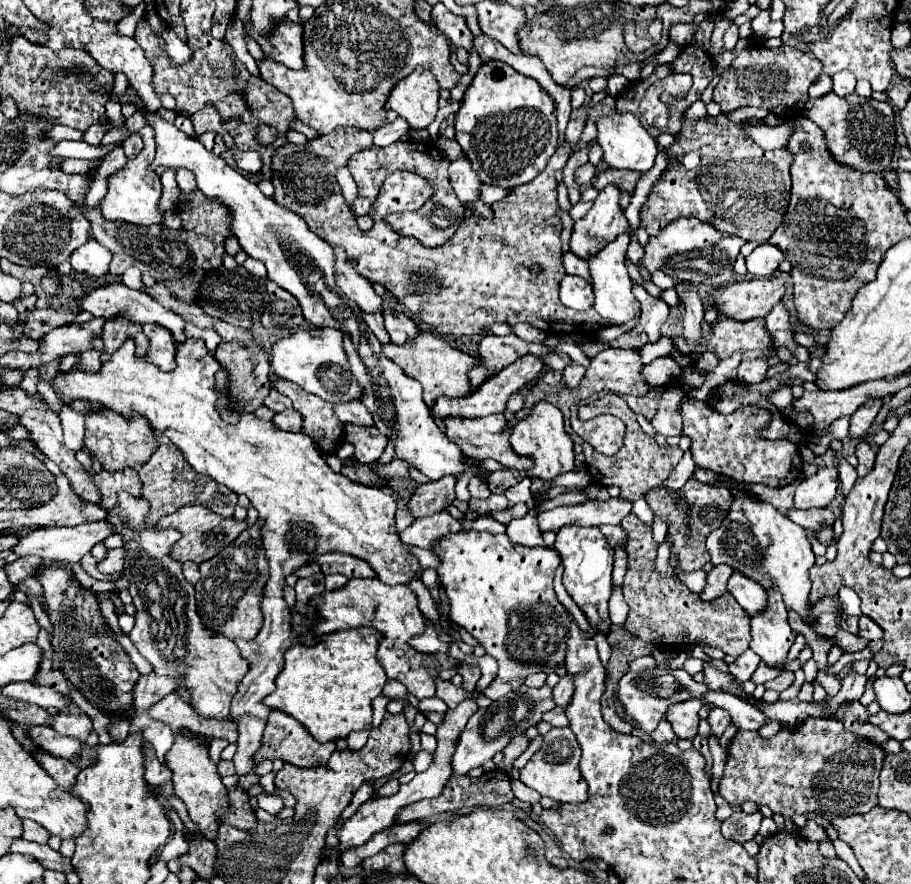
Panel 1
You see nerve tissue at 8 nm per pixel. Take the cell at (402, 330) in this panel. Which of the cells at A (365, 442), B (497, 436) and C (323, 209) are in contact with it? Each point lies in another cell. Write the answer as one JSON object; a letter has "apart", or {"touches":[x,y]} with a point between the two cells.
{"A":"apart","B":"apart","C":{"touches":[412,316]}}

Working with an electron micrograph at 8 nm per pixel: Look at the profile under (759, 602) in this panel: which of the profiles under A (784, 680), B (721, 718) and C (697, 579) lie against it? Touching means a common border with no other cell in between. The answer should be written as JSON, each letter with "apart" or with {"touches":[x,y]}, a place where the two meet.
{"A":"apart","B":"apart","C":"apart"}

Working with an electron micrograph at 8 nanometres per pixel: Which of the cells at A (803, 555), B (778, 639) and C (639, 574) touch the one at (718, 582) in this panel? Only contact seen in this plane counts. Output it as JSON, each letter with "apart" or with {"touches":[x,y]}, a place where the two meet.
{"A":{"touches":[726,564]},"B":"apart","C":{"touches":[711,600]}}

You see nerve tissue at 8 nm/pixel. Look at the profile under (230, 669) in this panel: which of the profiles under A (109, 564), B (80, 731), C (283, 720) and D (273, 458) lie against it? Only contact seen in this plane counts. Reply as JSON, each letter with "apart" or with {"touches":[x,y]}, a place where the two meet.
{"A":{"touches":[123,564]},"B":"apart","C":"apart","D":{"touches":[242,677]}}

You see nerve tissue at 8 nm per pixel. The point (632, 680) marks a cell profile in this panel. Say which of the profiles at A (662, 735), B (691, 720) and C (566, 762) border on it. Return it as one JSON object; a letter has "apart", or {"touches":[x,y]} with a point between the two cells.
{"A":{"touches":[657,726]},"B":{"touches":[680,703]},"C":"apart"}

